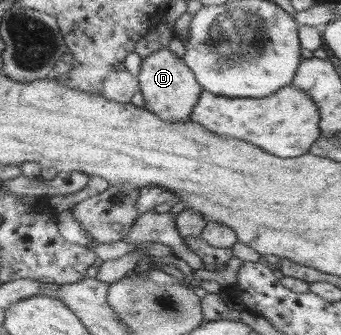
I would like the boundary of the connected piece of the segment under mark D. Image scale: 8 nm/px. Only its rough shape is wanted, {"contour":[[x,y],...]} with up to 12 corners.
{"contour":[[168,47],[142,57],[145,108],[187,122],[203,92]]}

